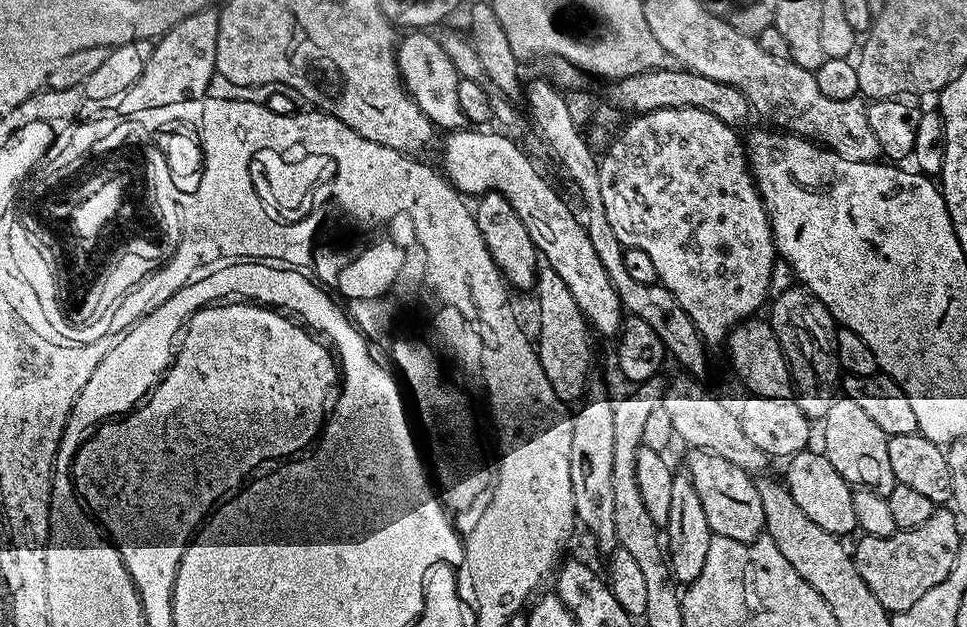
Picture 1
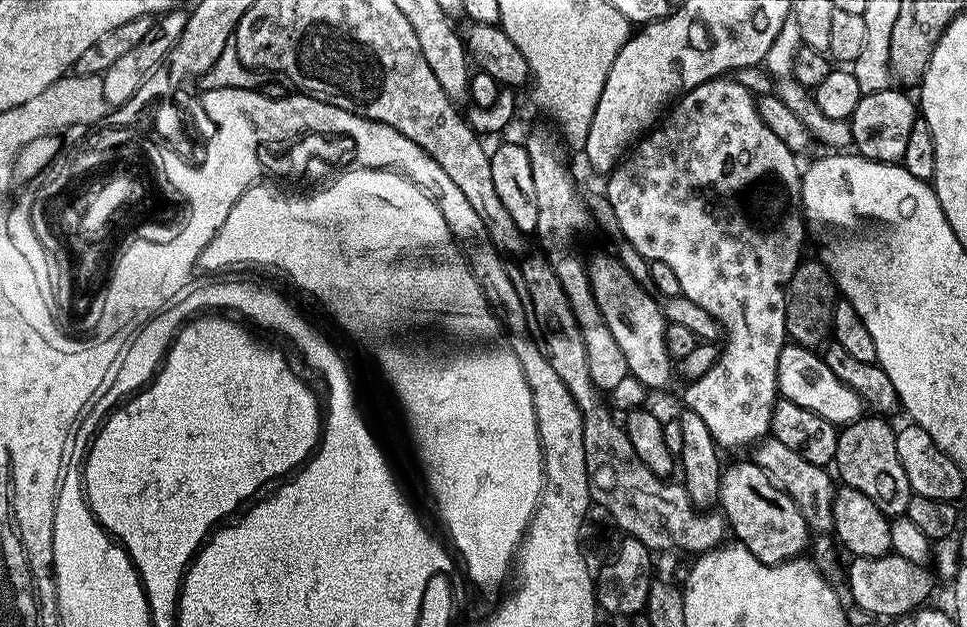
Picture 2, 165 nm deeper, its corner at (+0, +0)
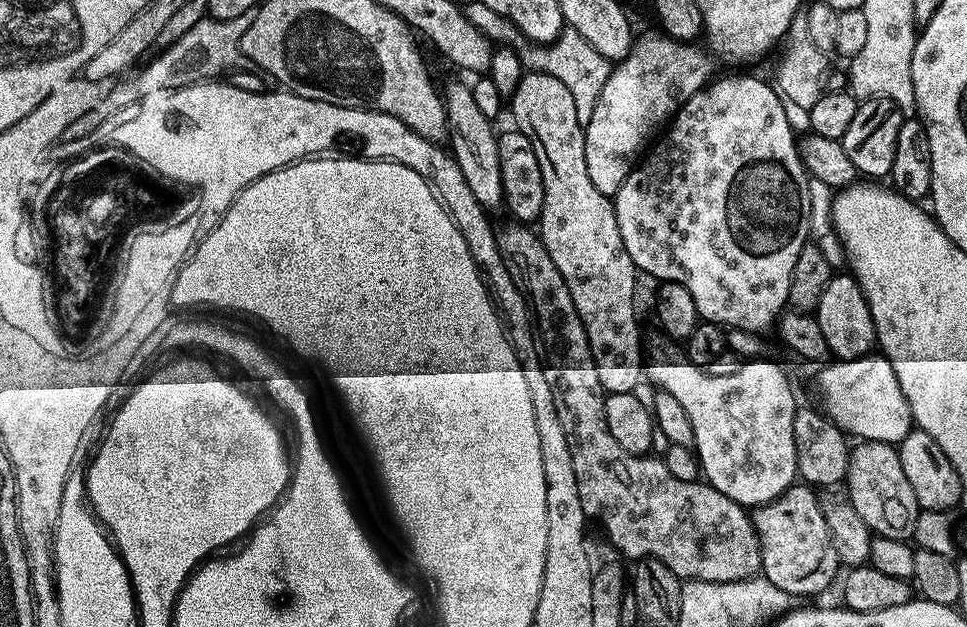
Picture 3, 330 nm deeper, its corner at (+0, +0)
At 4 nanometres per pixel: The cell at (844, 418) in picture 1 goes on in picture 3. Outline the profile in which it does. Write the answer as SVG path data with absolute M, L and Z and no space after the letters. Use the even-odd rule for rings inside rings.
M873 440L857 443L848 454L847 488L848 503L854 506L854 510L858 510L862 522L866 522L873 534L905 542L915 537L916 523L922 509L902 470L897 445Z

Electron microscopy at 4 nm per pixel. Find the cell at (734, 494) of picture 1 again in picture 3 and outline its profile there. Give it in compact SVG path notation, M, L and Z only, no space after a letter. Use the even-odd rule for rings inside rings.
M797 482L781 494L777 500L763 504L751 513L752 524L756 528L762 546L763 579L778 586L778 590L786 590L786 594L790 594L794 598L816 596L819 592L826 591L835 582L836 575L838 575L838 580L842 572L838 550L834 546L834 542L830 538L830 530L826 526L824 505L821 497L818 498L815 494L817 495L809 485Z

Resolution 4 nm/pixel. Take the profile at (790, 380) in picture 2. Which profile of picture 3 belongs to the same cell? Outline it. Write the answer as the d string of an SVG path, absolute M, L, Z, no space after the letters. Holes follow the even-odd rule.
M883 354L836 360L821 368L824 369L817 374L816 384L820 387L822 411L849 437L857 436L855 439L860 442L873 440L899 446L906 434L914 431L910 402L906 402L906 394L902 394L894 366L890 366Z

